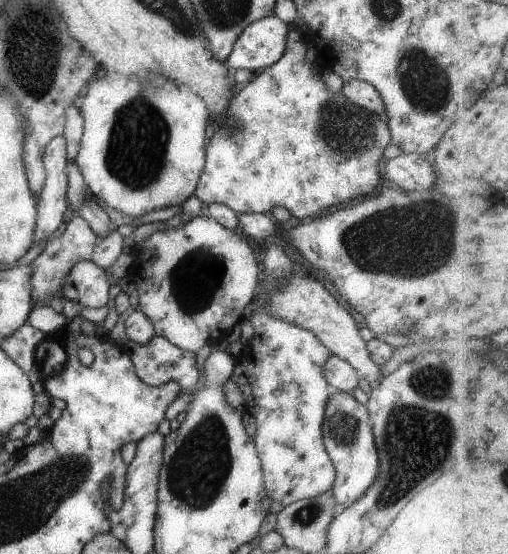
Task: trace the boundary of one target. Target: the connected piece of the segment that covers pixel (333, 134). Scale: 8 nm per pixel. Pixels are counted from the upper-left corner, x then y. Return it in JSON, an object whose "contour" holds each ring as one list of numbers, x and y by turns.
{"contour":[[296,28,289,29,285,35,284,53,282,53,280,59,272,65,263,68,261,72,256,72,254,78,249,79,245,87,242,87,238,93,235,92,234,96,231,97,231,101,227,105,224,121,214,130,213,135,205,145,203,168,193,193,202,203,222,204,229,207,236,214,266,213,266,211,271,211,273,207,280,206,288,211,294,222,299,222,316,217,326,207,366,198,367,195,379,189,378,159,383,155,384,148,390,144,391,140,387,122,376,114,371,114,368,110,353,104,341,92,333,93,326,89,324,82,320,80,319,67,305,61,305,51,308,44,306,36,300,34]]}

